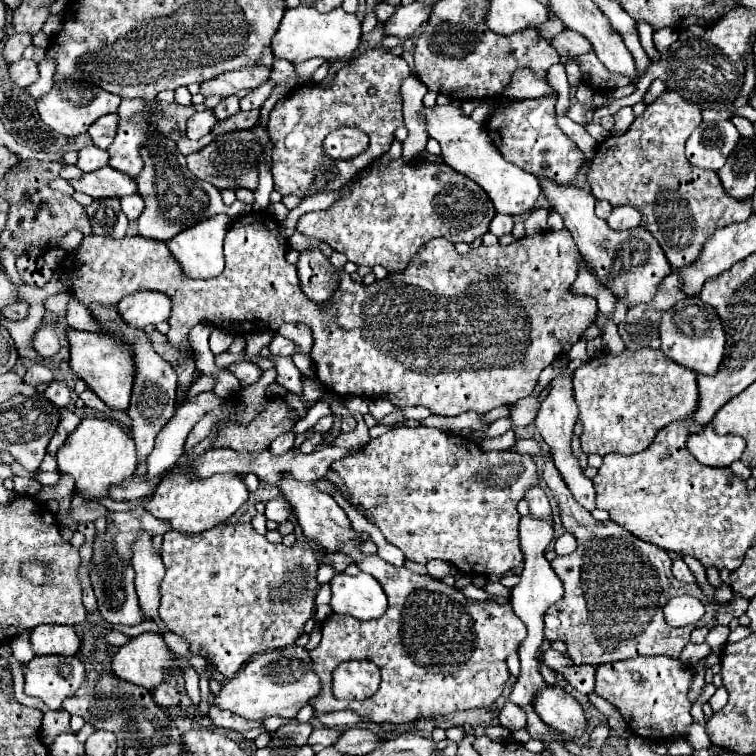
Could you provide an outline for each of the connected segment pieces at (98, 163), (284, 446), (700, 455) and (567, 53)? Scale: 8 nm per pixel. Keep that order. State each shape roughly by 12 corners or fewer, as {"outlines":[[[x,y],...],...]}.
{"outlines":[[[96,146],[78,152],[76,166],[94,172],[108,166],[108,152]],[[294,430],[270,444],[274,454],[284,454],[294,446]],[[710,424],[688,438],[688,450],[706,466],[740,460],[742,436],[714,434]],[[562,30],[550,44],[564,58],[590,52],[592,44],[574,30]]]}

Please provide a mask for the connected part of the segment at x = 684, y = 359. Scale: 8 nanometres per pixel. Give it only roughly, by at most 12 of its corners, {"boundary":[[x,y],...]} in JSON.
{"boundary":[[686,296],[660,318],[660,350],[716,374],[726,332],[710,304]]}

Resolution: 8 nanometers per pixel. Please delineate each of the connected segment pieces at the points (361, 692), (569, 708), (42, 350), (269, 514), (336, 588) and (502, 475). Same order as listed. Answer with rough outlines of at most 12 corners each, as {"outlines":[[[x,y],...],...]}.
{"outlines":[[[344,662],[332,674],[334,696],[364,700],[378,690],[372,662]],[[560,686],[536,692],[534,710],[572,738],[586,730],[582,706]],[[52,322],[34,334],[32,346],[44,358],[60,352]],[[280,496],[266,504],[266,518],[288,520],[288,502]],[[370,574],[332,578],[336,614],[376,620],[388,608]],[[392,426],[332,470],[406,560],[522,564],[530,454]]]}

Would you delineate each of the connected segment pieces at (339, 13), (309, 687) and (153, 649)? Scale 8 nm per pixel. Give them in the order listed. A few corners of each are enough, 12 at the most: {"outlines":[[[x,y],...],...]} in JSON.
{"outlines":[[[338,6],[286,10],[272,52],[292,64],[350,56],[362,22]],[[306,648],[252,656],[210,704],[296,718],[322,690]],[[154,632],[112,658],[118,678],[148,690],[176,668],[176,654]]]}

